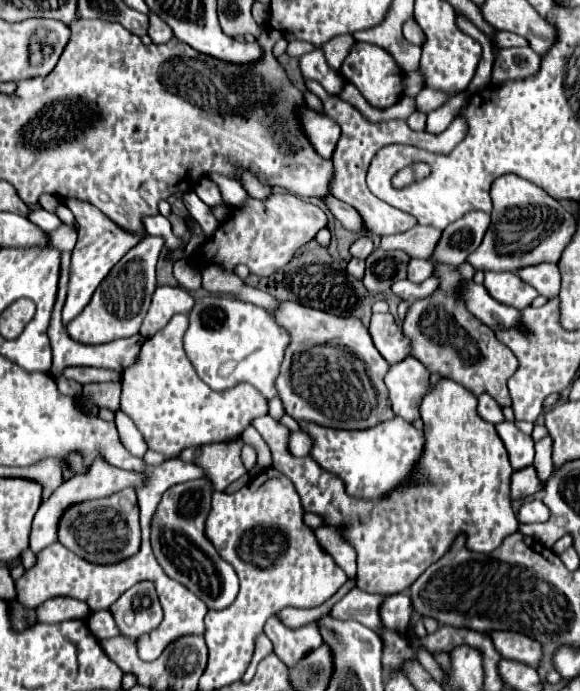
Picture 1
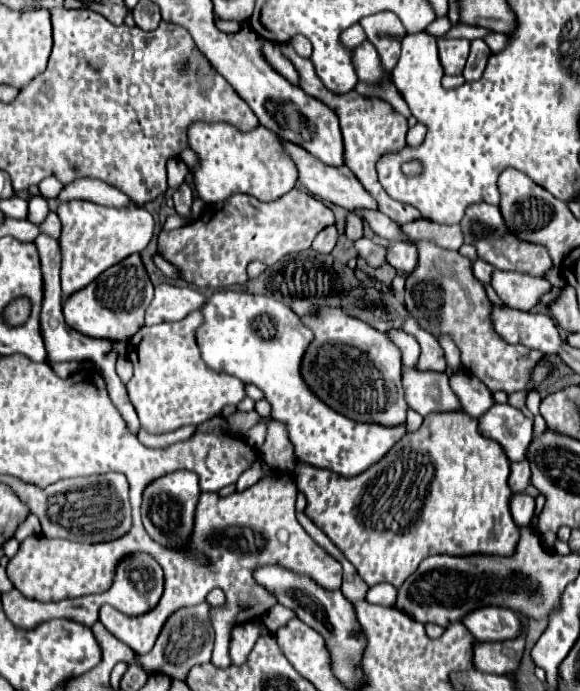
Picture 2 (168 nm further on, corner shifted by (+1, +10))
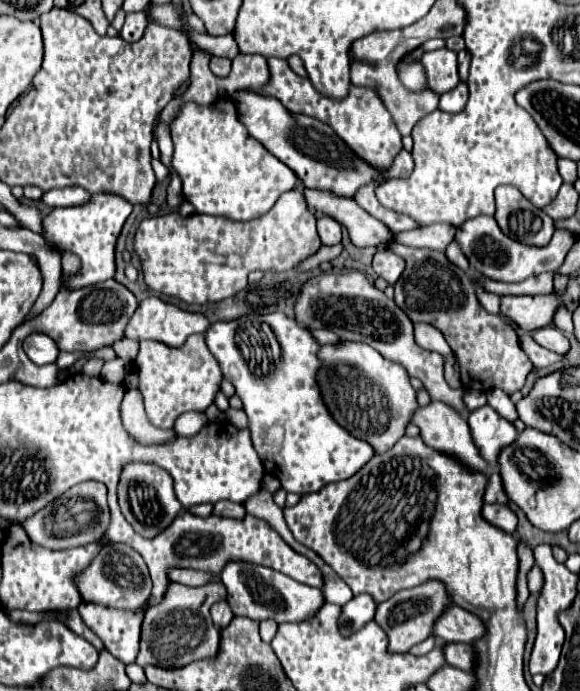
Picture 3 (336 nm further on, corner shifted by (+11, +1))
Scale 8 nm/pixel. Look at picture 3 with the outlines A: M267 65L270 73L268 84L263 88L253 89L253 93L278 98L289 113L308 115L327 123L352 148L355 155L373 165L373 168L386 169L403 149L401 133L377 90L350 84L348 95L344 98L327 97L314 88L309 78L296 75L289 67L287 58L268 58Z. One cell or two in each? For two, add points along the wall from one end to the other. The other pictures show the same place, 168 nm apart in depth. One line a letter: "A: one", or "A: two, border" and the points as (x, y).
A: one

